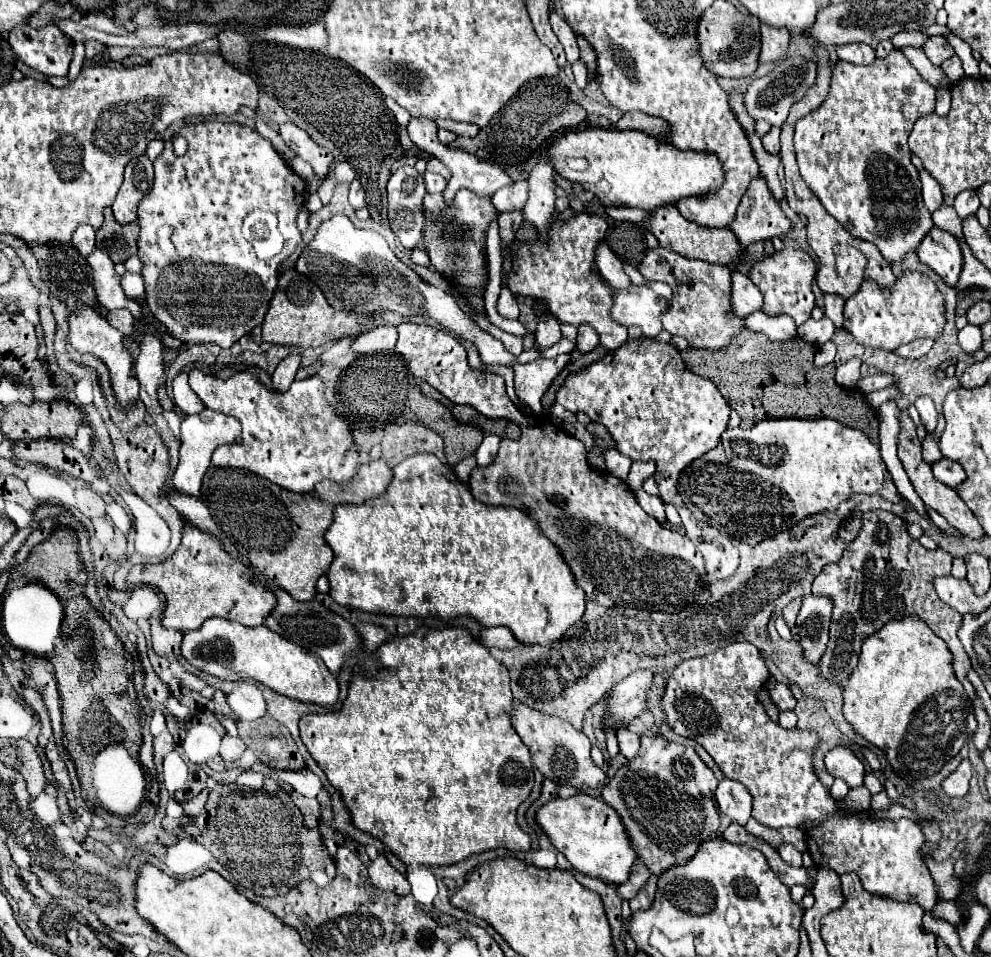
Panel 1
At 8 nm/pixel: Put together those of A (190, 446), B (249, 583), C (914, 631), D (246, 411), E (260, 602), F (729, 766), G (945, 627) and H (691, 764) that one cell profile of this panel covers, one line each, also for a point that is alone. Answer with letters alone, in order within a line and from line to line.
A
B E
C
D
F
G
H

